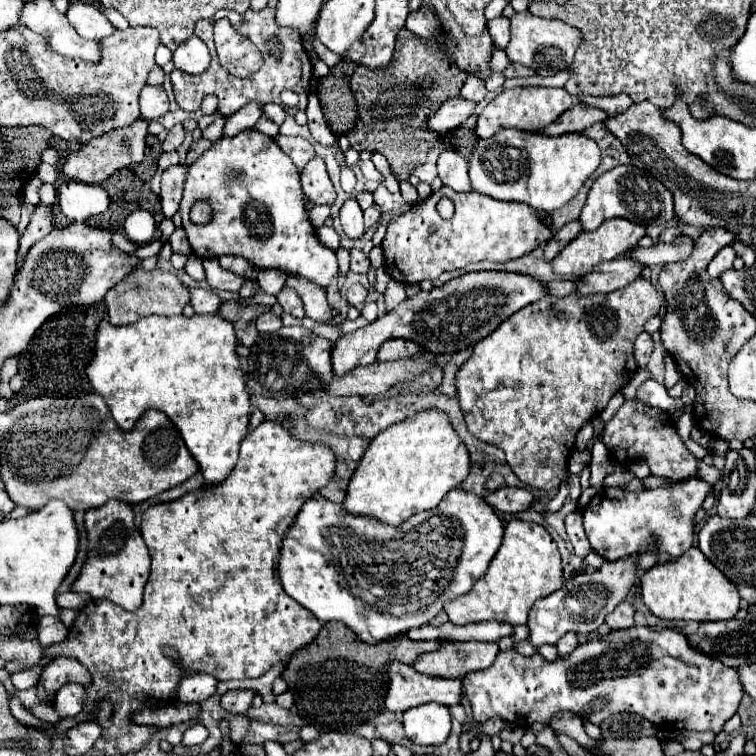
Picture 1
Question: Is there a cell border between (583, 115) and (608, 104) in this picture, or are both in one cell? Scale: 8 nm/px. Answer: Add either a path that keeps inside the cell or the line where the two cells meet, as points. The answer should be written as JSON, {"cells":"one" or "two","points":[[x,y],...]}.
{"cells":"two","points":[[580,102],[587,104],[588,106],[593,106],[594,108],[604,110],[604,112],[608,114],[609,117]]}

